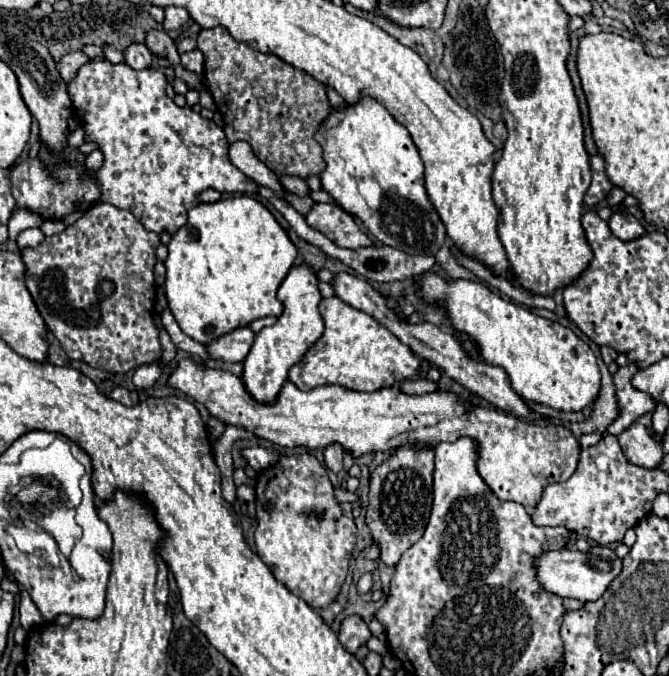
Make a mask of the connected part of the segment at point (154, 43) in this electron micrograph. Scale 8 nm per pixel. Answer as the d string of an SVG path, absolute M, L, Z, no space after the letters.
M149 31L149 33L147 33L147 39L145 39L145 45L149 47L149 51L151 51L155 57L165 57L165 59L169 59L169 63L171 63L173 67L179 65L179 53L177 53L175 41L173 41L165 31Z

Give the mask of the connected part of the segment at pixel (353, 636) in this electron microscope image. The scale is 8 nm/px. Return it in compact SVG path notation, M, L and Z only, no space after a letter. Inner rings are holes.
M353 615L349 619L345 619L341 623L341 631L339 631L339 641L343 643L343 647L349 653L355 653L361 645L367 643L367 639L371 637L371 631L367 627L367 623L363 623L361 617Z

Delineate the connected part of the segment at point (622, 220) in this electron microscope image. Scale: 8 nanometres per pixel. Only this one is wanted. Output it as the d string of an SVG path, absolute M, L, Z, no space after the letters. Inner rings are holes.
M621 211L613 213L613 217L609 219L609 227L611 227L613 235L619 237L619 239L623 239L623 241L637 239L637 237L641 237L645 233L643 225L633 215L621 213Z

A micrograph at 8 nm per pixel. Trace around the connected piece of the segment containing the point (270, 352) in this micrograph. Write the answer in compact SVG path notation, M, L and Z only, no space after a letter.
M293 267L285 277L285 281L281 283L277 297L283 303L283 315L273 327L265 327L255 335L255 343L243 361L243 373L241 373L241 379L249 395L265 405L273 405L277 401L287 381L287 373L291 365L297 365L307 355L307 349L311 349L311 345L319 341L325 329L323 317L317 309L321 301L317 289L317 275L311 269Z

